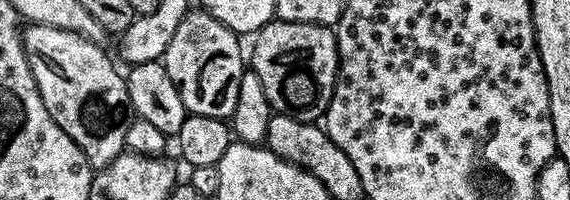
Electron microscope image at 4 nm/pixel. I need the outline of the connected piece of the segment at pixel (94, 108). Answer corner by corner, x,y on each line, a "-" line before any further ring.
27,24
21,34
22,52
26,54
28,67
32,67
32,75
36,79
40,99
44,99
44,107
48,107
48,115
52,115
68,139
72,139
72,143
84,151
91,170
103,169
115,161
126,149
132,110
125,76
121,72
118,74
117,67
102,50
103,46
99,42
89,41
84,35
76,35
76,31
64,31
60,27

